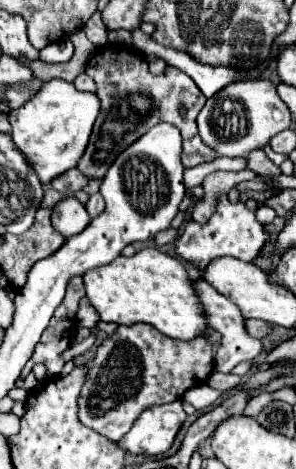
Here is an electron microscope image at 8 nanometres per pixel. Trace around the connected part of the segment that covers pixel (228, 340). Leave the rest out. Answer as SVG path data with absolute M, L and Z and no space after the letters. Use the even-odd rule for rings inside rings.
M202 280L196 282L196 292L200 300L204 298L202 304L208 324L222 336L222 346L218 348L216 356L238 356L238 350L234 350L232 346L254 346L252 356L258 356L262 342L246 332L242 312L226 296L220 296L218 290L206 288L206 282Z

